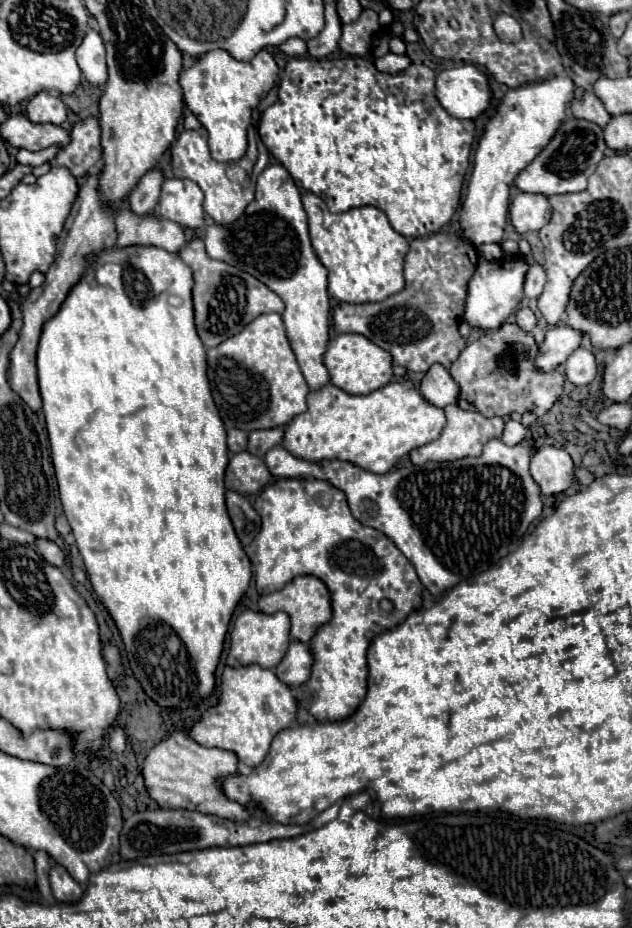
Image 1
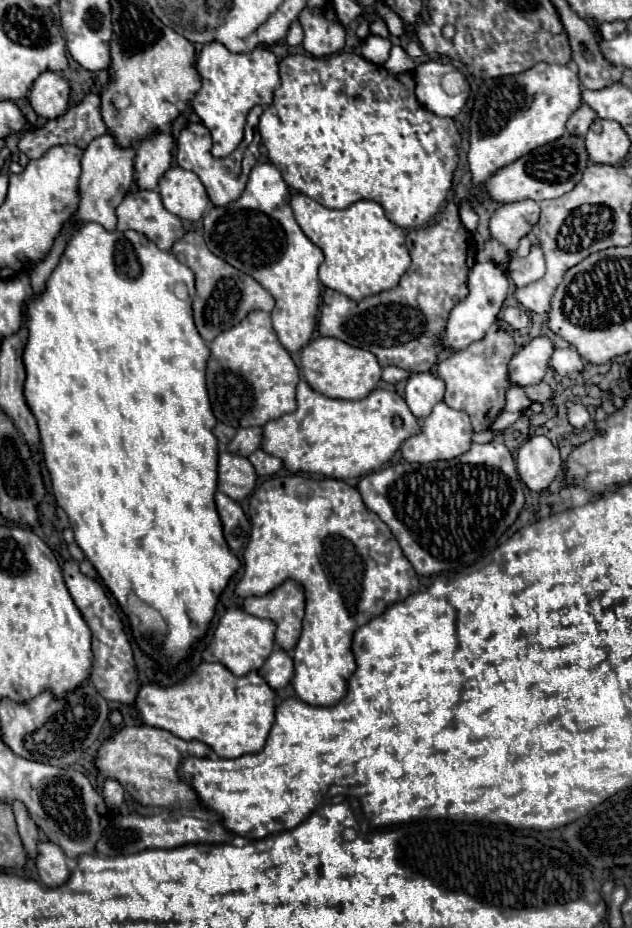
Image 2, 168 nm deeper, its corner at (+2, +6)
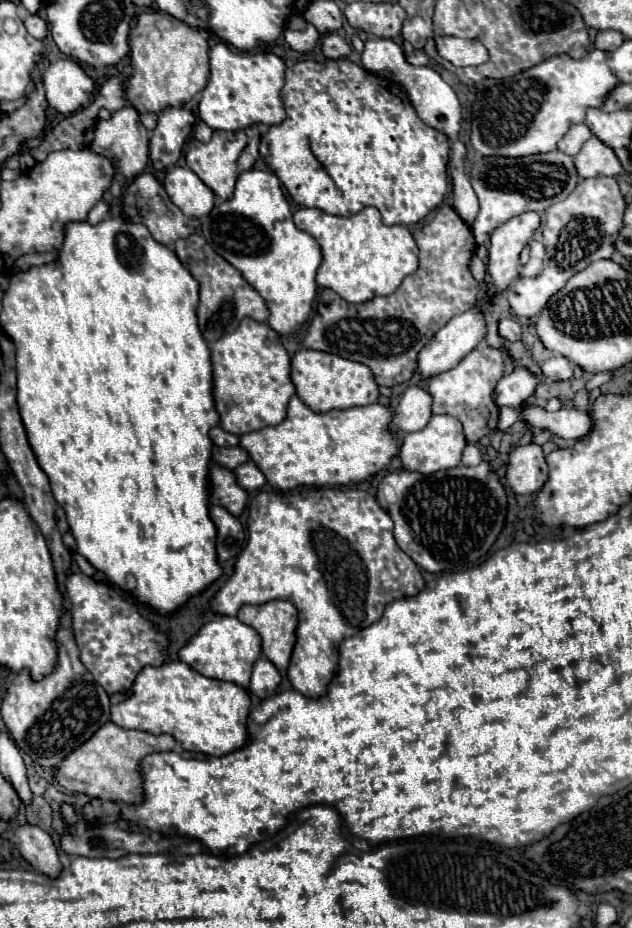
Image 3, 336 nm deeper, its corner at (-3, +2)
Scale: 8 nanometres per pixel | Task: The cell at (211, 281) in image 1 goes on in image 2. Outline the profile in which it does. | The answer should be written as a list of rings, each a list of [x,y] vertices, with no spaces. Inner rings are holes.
[[[186,232],[182,236],[182,240],[174,242],[172,246],[174,256],[178,256],[178,260],[182,264],[186,264],[194,276],[196,276],[196,296],[194,296],[194,322],[196,328],[200,332],[200,336],[210,342],[214,340],[214,336],[218,336],[220,332],[232,328],[234,324],[238,324],[250,310],[264,310],[264,312],[272,312],[274,308],[274,298],[248,274],[236,270],[234,266],[230,266],[228,262],[224,262],[222,258],[214,256],[202,236],[198,236],[196,232]]]

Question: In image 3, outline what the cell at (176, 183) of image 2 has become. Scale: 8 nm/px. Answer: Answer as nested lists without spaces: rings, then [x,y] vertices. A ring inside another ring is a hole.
[[[171,168],[163,180],[163,186],[171,202],[189,218],[207,216],[215,204],[215,194],[189,168]]]

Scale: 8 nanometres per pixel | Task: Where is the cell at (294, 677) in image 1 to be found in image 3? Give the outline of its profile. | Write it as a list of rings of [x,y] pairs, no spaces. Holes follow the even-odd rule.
[[[261,656],[255,662],[255,670],[251,674],[251,684],[249,684],[249,692],[253,696],[259,696],[261,700],[273,696],[277,692],[277,686],[281,684],[281,674],[275,668],[275,664],[271,664],[271,660],[267,660],[265,656]]]

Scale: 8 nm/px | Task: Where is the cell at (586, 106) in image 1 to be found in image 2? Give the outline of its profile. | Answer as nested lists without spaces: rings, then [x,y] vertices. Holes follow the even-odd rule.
[[[582,104],[572,116],[570,120],[566,122],[566,130],[572,134],[572,136],[586,136],[590,124],[594,122],[596,118],[596,112],[588,106],[588,104]]]

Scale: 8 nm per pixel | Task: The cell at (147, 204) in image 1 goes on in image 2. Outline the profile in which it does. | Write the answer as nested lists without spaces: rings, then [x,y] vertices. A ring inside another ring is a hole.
[[[154,132],[144,138],[136,150],[136,182],[140,188],[154,190],[162,174],[170,168],[172,162],[174,138],[170,132]]]

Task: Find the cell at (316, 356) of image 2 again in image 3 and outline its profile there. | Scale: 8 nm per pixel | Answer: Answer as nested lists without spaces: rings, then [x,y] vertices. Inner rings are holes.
[[[301,348],[291,358],[291,380],[297,388],[297,396],[315,412],[329,412],[335,408],[353,408],[353,406],[369,406],[379,398],[379,386],[373,378],[371,368],[361,362],[345,360],[341,356]]]

